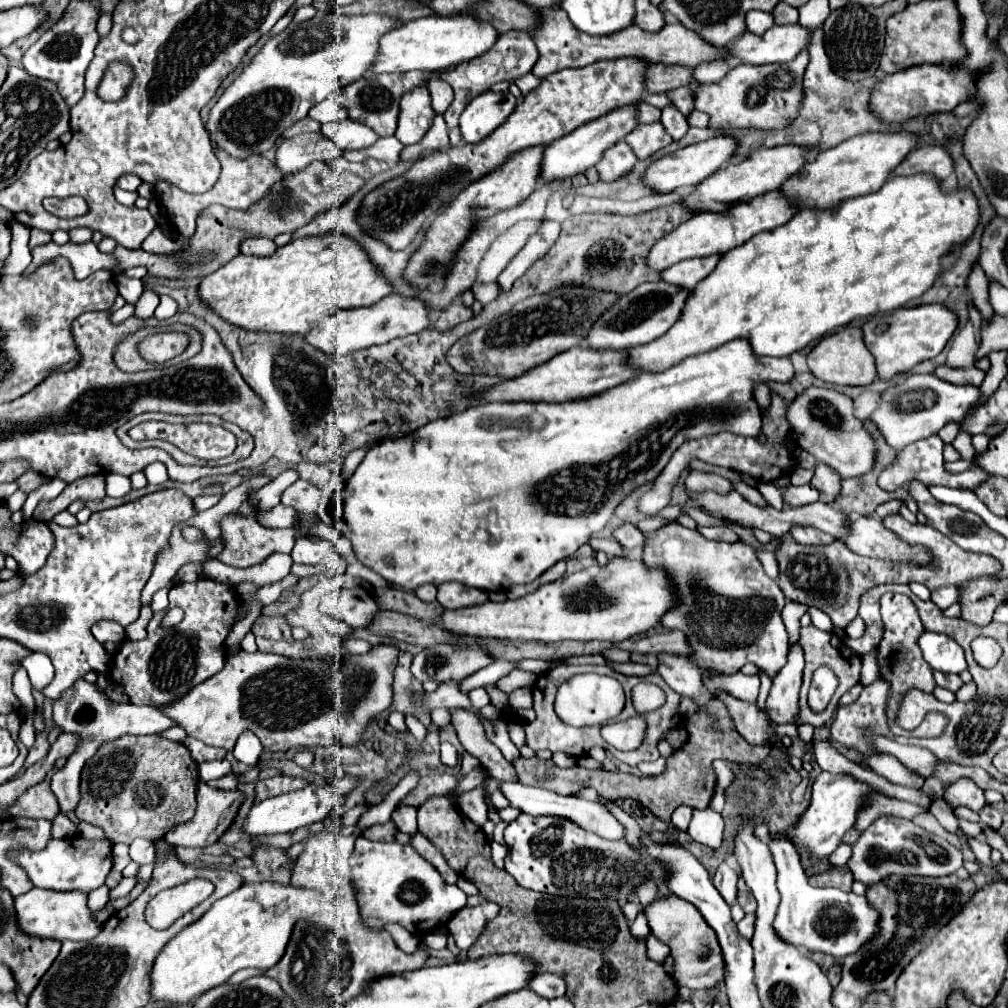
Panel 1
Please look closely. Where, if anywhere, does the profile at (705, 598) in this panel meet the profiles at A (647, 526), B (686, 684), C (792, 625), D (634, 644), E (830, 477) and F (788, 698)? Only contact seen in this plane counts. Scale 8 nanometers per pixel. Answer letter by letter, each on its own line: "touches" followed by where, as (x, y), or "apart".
A: touches (660, 526)
B: touches (695, 663)
C: touches (784, 624)
D: touches (685, 636)
E: apart
F: touches (784, 664)

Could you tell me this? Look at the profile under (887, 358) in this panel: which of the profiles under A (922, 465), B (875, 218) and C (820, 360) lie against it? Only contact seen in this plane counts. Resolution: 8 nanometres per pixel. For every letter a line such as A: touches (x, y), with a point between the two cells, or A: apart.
A: apart
B: touches (885, 313)
C: touches (869, 352)

